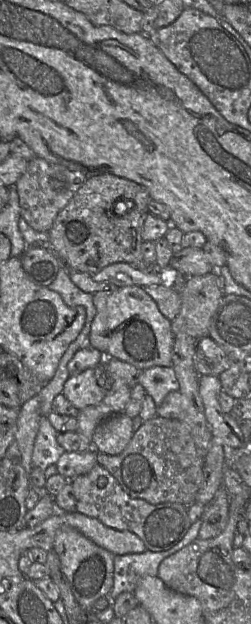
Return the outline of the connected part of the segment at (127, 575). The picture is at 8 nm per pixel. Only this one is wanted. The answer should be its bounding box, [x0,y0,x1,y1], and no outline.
[109,519,201,600]

